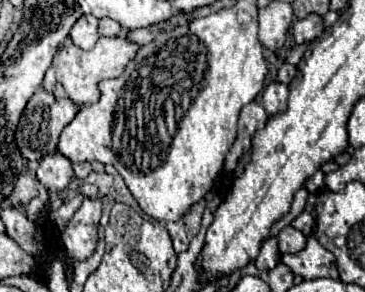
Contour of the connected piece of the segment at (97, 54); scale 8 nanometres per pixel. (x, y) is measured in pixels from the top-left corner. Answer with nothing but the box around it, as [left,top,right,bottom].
[55,37,139,105]

